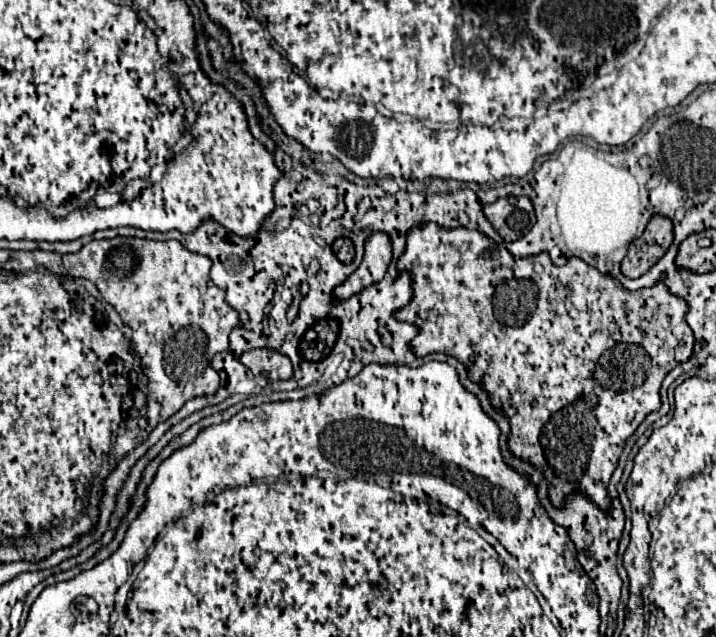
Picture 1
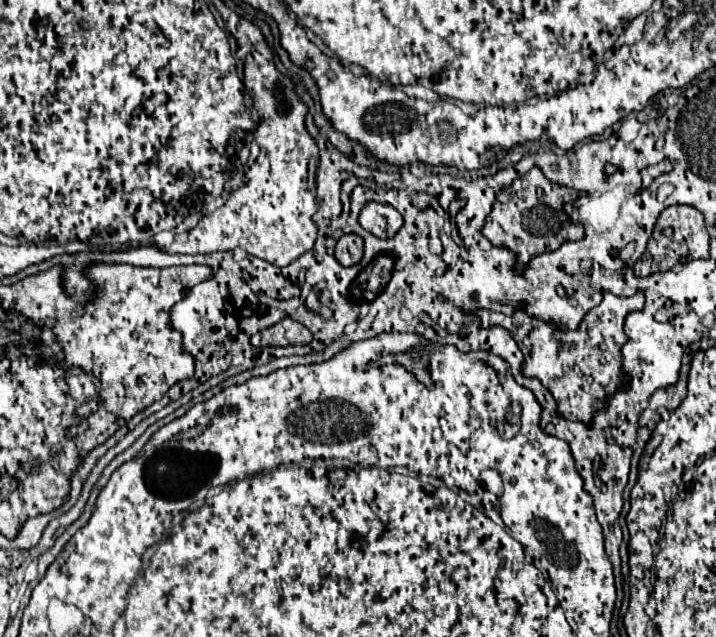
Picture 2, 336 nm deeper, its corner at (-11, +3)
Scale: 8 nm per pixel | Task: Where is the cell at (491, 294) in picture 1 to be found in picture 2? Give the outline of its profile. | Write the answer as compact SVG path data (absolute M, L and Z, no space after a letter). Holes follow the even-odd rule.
M604 292L604 300L588 312L578 330L564 332L546 324L542 320L530 318L524 310L516 310L512 316L496 314L490 310L480 310L482 326L504 326L512 332L520 350L524 352L524 376L538 378L558 402L558 414L568 420L578 420L584 424L592 422L596 410L606 408L606 400L612 392L626 388L626 380L620 374L622 356L620 348L628 342L624 334L624 318L632 310L640 310L644 306L642 292L630 298L618 298L610 292Z

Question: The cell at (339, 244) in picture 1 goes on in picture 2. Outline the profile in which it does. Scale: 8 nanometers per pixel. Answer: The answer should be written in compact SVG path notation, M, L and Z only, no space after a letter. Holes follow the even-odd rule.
M346 234L336 244L336 260L342 266L354 266L362 258L362 248L364 248L364 240L360 236Z

